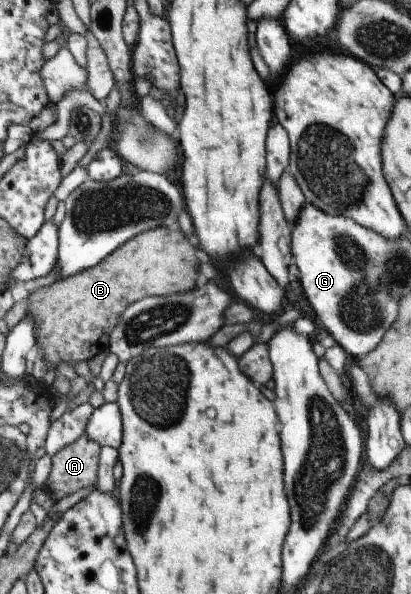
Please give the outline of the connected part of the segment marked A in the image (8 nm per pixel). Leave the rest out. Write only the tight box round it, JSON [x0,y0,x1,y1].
[44,434,100,502]

